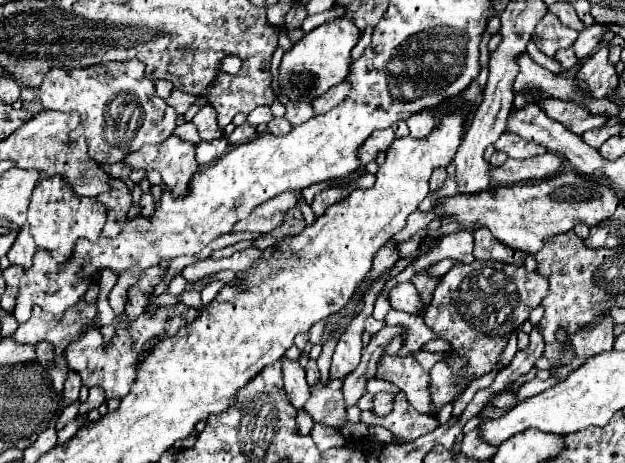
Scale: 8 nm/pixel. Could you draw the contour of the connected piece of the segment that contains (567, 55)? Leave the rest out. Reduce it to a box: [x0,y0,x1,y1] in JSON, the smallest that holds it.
[553,44,579,70]

